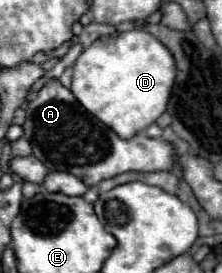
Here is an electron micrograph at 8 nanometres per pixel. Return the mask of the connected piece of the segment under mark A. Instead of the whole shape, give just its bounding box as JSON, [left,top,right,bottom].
[23,79,175,187]

